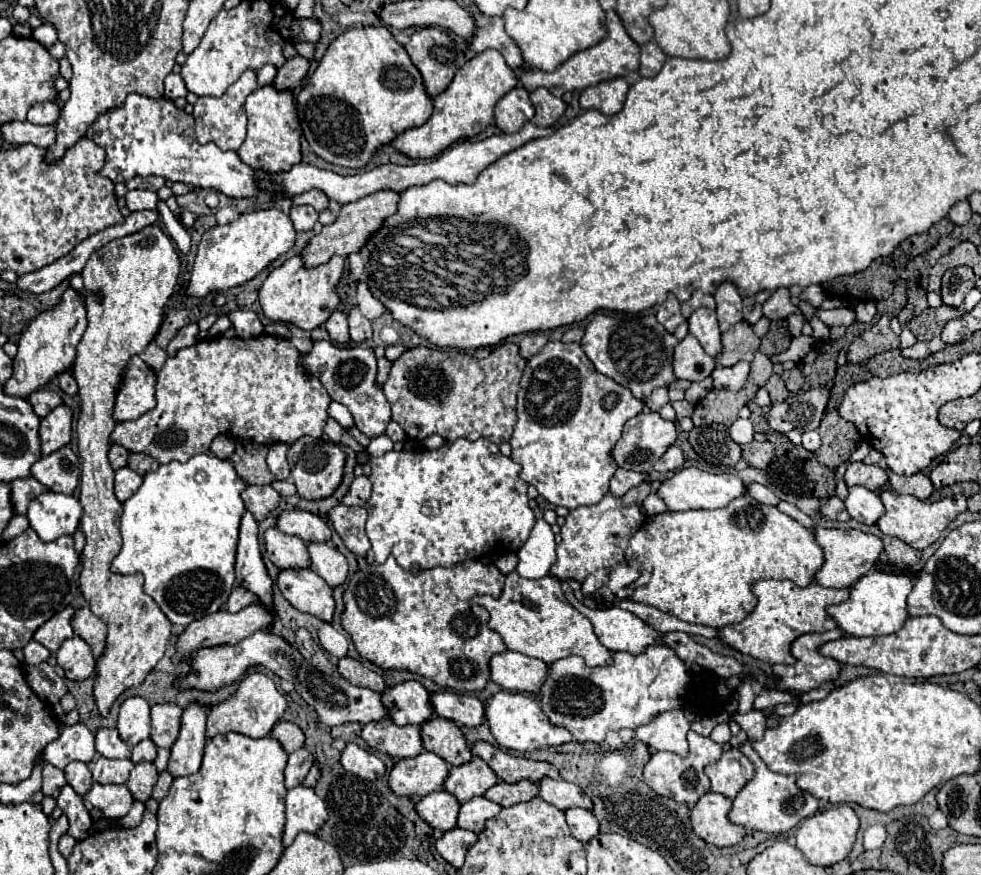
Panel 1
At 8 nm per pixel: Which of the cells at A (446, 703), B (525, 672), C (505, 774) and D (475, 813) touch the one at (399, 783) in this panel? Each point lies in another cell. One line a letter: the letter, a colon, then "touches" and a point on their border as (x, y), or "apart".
A: apart
B: apart
C: apart
D: apart

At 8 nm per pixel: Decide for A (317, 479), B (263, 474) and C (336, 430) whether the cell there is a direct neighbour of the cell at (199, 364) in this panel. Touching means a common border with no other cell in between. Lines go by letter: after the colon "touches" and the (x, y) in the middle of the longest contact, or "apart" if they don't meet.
A: touches (303, 435)
B: touches (253, 441)
C: touches (324, 424)

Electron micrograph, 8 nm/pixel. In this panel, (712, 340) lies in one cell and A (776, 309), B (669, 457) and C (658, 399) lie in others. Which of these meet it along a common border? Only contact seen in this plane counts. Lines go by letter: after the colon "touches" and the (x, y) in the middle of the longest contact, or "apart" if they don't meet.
A: apart
B: apart
C: apart

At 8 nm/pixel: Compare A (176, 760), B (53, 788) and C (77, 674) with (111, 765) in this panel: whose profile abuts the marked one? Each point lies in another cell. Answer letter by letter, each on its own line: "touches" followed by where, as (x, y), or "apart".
A: apart
B: apart
C: apart

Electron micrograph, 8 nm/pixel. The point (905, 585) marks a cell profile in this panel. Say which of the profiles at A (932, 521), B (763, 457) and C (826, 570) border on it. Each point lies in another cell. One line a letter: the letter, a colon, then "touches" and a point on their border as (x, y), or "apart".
A: apart
B: apart
C: touches (859, 577)

